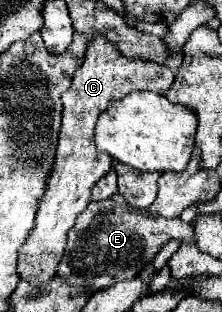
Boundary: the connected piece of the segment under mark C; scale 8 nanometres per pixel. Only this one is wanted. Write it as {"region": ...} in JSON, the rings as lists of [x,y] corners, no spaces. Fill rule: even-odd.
{"region":[[[104,35],[88,41],[84,61],[76,69],[70,89],[62,95],[64,111],[62,111],[62,127],[56,149],[56,165],[52,167],[48,189],[40,199],[40,209],[36,213],[36,227],[32,229],[28,241],[20,247],[18,255],[18,273],[22,279],[40,285],[56,275],[56,265],[60,263],[66,247],[66,233],[74,225],[76,217],[92,201],[90,189],[94,187],[94,183],[112,169],[112,159],[98,157],[98,151],[94,147],[94,127],[98,115],[110,105],[112,99],[120,99],[136,89],[148,89],[166,95],[166,91],[172,87],[172,81],[174,73],[166,65],[154,61],[128,59],[122,53],[118,53],[116,45],[108,41]]]}

